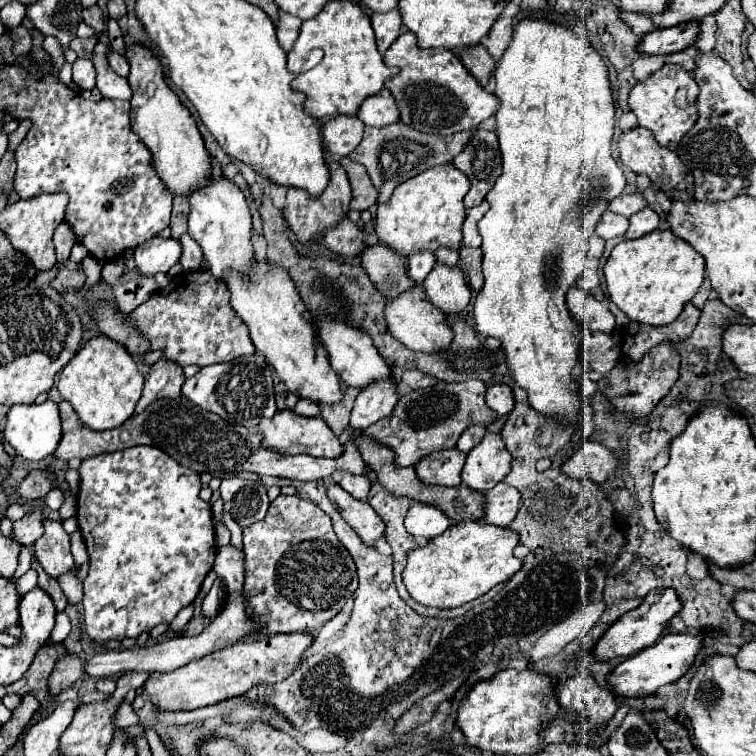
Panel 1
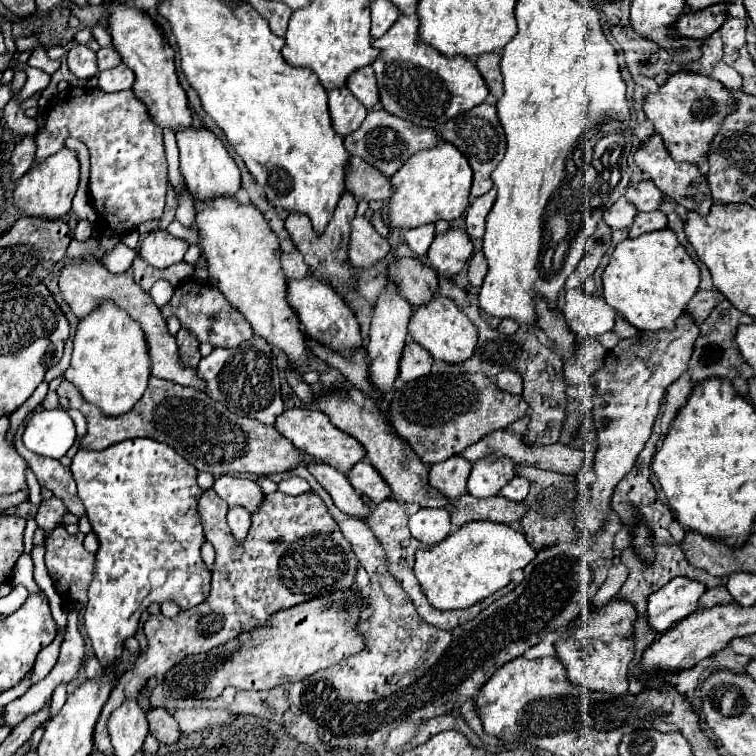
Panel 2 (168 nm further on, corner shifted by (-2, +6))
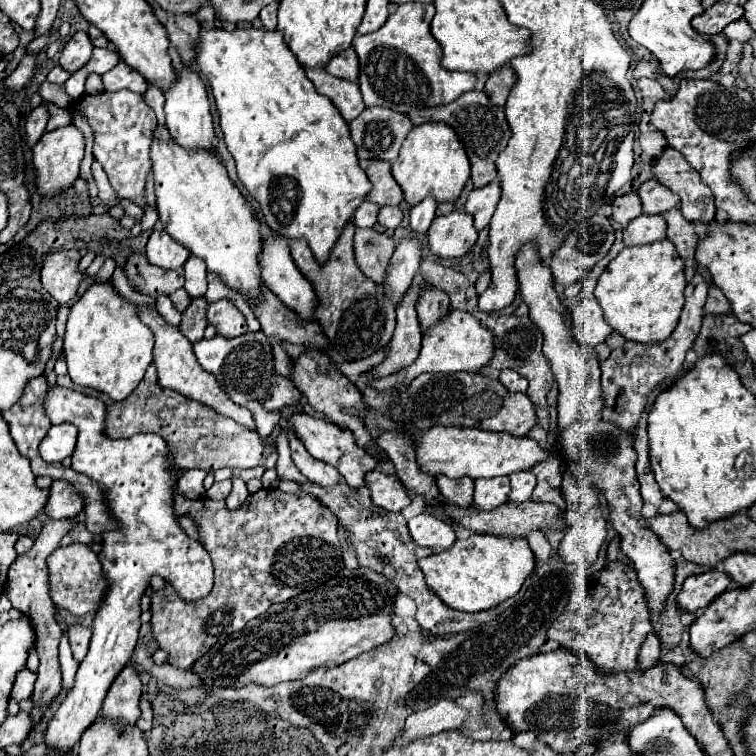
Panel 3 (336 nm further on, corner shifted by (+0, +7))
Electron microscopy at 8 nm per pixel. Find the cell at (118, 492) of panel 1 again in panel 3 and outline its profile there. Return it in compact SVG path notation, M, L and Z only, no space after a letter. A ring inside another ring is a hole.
M65 387L47 389L45 411L51 424L69 422L78 429L71 469L91 477L103 489L105 505L117 523L117 529L103 531L103 549L99 561L107 581L105 595L95 611L91 625L93 637L89 653L79 665L75 685L51 717L45 743L53 751L73 751L89 723L101 715L103 699L113 679L131 661L139 637L139 603L151 577L163 577L185 601L199 601L213 589L213 563L199 541L187 537L173 511L173 493L177 469L171 463L167 441L153 433L141 433L127 439L107 439L103 435L106 407L93 397Z

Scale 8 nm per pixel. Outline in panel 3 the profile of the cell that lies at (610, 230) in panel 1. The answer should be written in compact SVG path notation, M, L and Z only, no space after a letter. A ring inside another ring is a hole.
M627 193L627 195L615 197L613 213L611 213L613 221L617 221L619 225L627 227L627 223L631 219L635 219L639 213L643 213L643 209L641 209L641 201L639 201L637 193Z

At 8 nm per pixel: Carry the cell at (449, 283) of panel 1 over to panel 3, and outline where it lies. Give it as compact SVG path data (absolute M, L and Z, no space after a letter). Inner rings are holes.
M453 211L445 217L435 217L429 227L429 249L443 259L463 257L477 241L473 217L465 211Z

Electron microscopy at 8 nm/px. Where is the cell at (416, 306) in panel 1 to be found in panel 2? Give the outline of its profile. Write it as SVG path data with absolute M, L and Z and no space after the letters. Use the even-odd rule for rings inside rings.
M435 294L429 304L415 308L415 314L409 322L409 334L431 354L433 360L445 364L459 364L469 360L477 346L477 326L455 306L453 300L443 298L441 294Z

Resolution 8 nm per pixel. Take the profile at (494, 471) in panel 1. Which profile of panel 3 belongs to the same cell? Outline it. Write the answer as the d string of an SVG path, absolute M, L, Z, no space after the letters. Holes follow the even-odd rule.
M491 477L491 479L475 479L473 505L479 509L495 509L507 501L509 493L509 477Z

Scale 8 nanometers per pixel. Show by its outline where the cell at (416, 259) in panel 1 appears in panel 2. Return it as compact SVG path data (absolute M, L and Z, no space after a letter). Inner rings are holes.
M423 224L419 228L409 228L405 232L405 242L413 252L425 256L427 250L429 250L429 244L433 242L433 236L435 236L435 226L433 224Z

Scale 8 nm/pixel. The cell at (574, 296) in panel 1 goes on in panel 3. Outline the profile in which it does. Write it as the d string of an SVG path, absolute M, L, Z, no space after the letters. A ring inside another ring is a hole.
M583 299L571 311L573 337L579 345L597 345L611 333L609 323L603 319L597 299Z

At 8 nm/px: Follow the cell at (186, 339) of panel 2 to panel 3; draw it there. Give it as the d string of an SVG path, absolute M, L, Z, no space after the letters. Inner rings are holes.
M199 297L199 299L193 299L191 305L189 305L189 307L183 311L183 315L181 315L179 331L181 331L191 343L197 343L199 339L203 339L203 331L205 331L205 327L207 327L205 307L207 307L205 297Z

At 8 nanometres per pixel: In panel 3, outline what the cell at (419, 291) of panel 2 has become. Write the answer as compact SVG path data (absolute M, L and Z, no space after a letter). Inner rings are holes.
M425 285L421 295L419 295L419 303L417 303L417 317L421 323L421 329L429 329L433 323L437 323L443 315L447 315L449 311L449 297L445 291L439 291L433 285Z

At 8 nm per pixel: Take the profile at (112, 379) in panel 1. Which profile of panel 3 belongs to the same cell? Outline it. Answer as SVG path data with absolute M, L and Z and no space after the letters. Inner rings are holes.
M91 285L71 307L63 351L73 383L107 393L113 401L127 399L141 383L145 369L153 359L155 337L137 317L131 301L121 297L109 285Z

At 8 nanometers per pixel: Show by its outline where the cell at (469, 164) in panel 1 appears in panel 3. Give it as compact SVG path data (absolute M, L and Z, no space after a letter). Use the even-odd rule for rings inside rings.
M469 91L469 93L461 95L457 101L443 105L443 107L433 107L433 109L425 109L425 111L411 111L409 119L413 125L423 125L429 121L441 121L457 133L457 137L463 143L467 157L471 161L471 181L473 181L475 189L489 185L497 177L495 159L507 147L511 131L509 131L503 107L493 105L487 99L485 91Z

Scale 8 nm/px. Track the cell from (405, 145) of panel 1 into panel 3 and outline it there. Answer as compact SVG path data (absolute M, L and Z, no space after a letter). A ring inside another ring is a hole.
M367 107L355 121L349 123L351 139L359 159L395 161L403 139L413 129L407 115L383 107Z

